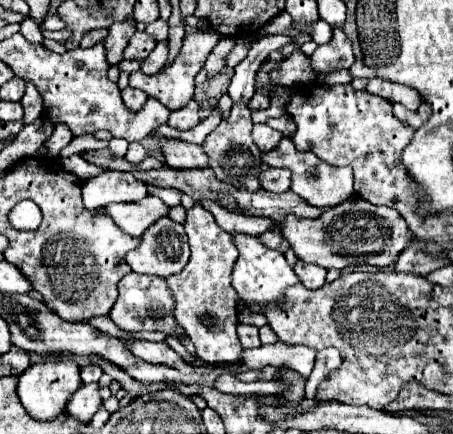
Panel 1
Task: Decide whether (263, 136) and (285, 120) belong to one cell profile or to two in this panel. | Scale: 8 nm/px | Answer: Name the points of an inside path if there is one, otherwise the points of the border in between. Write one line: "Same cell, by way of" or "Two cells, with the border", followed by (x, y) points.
Two cells, with the border (267, 123), (272, 128), (274, 128), (274, 130), (279, 130), (280, 132), (282, 132), (282, 134), (284, 134), (285, 137)

